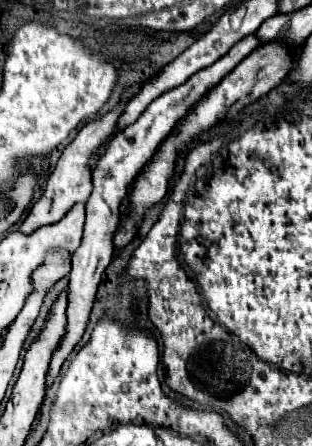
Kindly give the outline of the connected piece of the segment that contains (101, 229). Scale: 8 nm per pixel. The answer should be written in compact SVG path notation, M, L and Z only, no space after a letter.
M251 34L249 38L245 38L237 46L233 46L233 50L229 50L229 54L225 58L221 58L221 62L215 62L213 66L209 66L209 70L199 70L197 74L193 74L193 78L189 78L189 82L185 82L185 84L165 92L161 98L153 100L135 124L127 126L123 132L119 132L111 140L105 156L99 160L99 166L93 170L93 178L91 178L93 190L87 200L85 234L83 234L81 250L77 250L77 254L73 254L73 258L71 258L71 274L69 274L71 300L69 300L69 310L67 310L67 332L65 332L65 338L61 340L61 348L51 358L47 386L53 384L55 376L59 374L61 364L65 362L65 358L71 354L71 350L75 348L75 344L81 340L81 336L85 332L89 312L91 312L91 306L95 300L95 292L101 282L101 274L113 260L113 244L109 242L109 238L113 238L113 226L117 226L119 206L127 194L129 182L137 176L141 166L145 166L145 162L149 162L149 158L153 158L153 150L157 150L157 146L169 136L173 126L189 112L189 108L193 108L217 82L221 82L221 78L225 78L225 74L229 74L229 70L233 70L247 54L251 54L253 48L257 48L257 40Z

